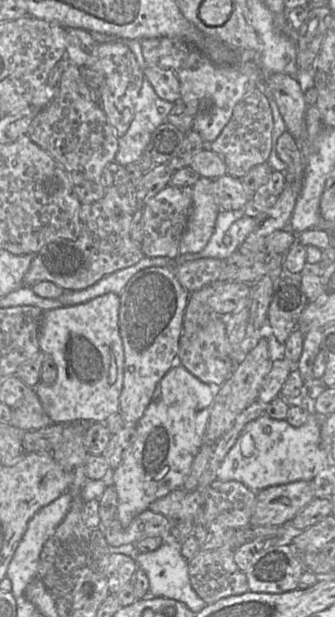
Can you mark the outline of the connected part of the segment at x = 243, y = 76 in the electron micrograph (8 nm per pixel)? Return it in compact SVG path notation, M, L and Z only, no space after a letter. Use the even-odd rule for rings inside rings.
M176 38L142 39L141 48L147 66L170 69L176 74L180 82L180 101L194 118L192 130L198 132L207 145L220 135L234 107L264 80L258 54L254 51L241 51L240 63L224 67L216 65L195 47Z

